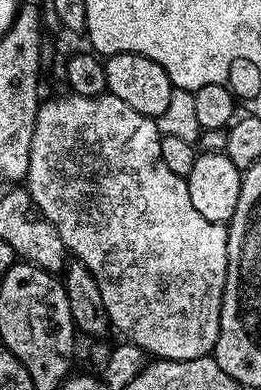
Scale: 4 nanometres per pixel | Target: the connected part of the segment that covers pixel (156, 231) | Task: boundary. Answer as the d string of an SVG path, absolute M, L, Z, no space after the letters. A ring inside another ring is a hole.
M111 94L103 96L56 96L53 100L45 99L40 105L34 122L34 138L30 146L30 166L26 177L26 187L32 200L38 206L40 214L56 227L62 234L62 242L75 259L81 260L90 270L90 274L98 282L98 290L102 294L102 302L106 306L111 327L125 332L127 339L143 348L149 357L162 360L193 360L199 356L207 356L215 349L216 339L220 333L220 307L226 286L226 266L228 255L228 229L223 224L210 222L210 218L202 218L198 210L194 210L194 202L190 202L190 190L185 177L174 174L166 162L162 162L160 149L160 128L151 116L138 114L138 110L126 106L122 98L114 98Z

